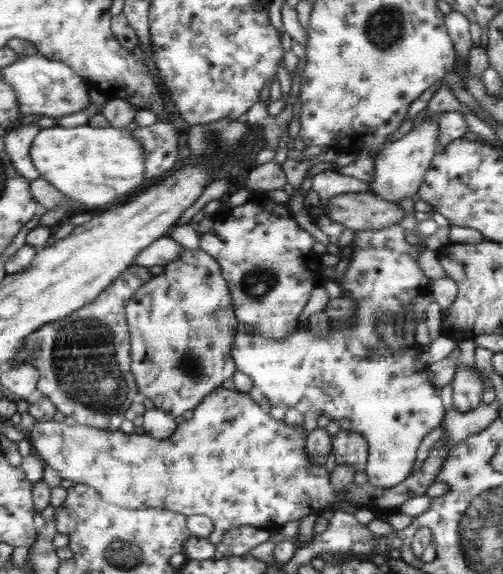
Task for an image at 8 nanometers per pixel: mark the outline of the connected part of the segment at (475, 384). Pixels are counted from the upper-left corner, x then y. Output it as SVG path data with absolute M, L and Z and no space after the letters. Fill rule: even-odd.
M469 365L459 367L451 386L453 408L461 412L476 409L484 396L483 379L484 376L478 369L471 369Z

